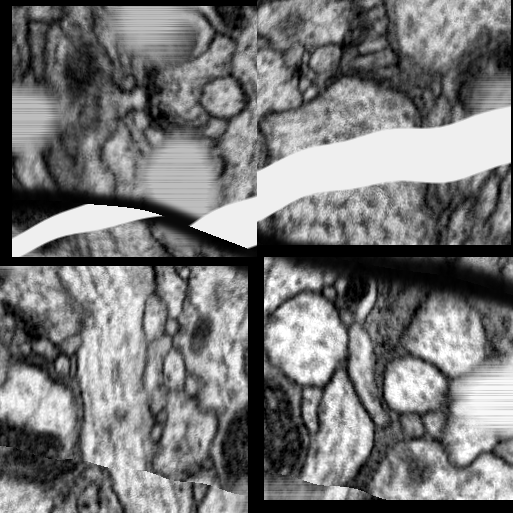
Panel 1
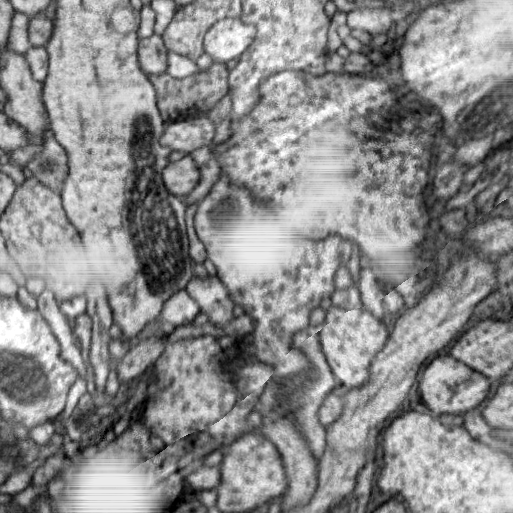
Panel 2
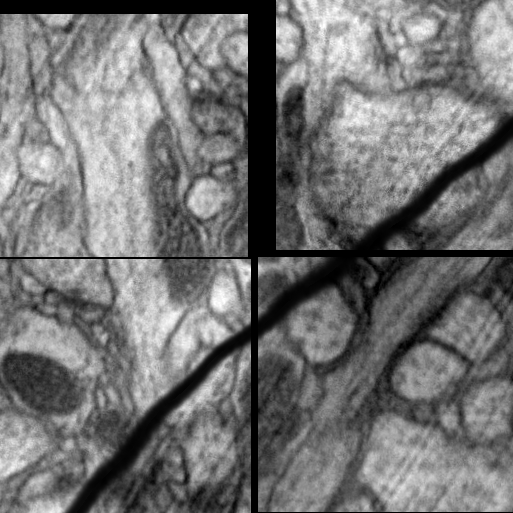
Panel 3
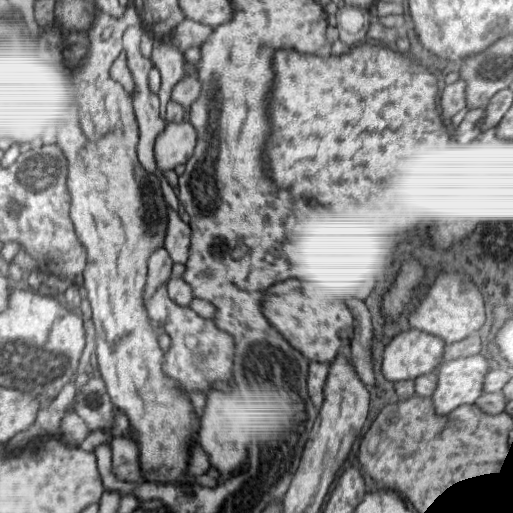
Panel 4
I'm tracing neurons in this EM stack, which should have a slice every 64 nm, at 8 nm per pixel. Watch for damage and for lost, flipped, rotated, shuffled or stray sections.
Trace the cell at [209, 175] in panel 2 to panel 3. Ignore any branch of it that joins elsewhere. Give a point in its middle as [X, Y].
[225, 172]

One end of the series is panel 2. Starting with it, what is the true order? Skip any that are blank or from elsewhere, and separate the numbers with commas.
2, 3, 4, 1

